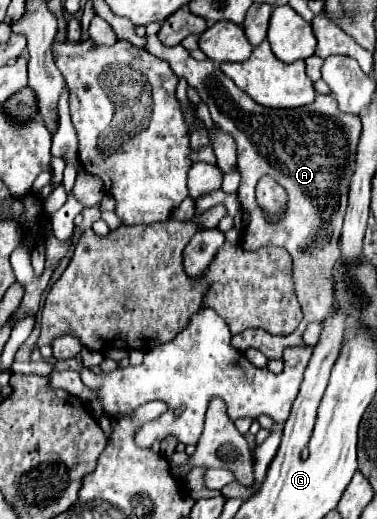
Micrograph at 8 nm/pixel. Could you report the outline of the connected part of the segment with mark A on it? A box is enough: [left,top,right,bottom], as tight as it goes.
[143,36,361,360]

